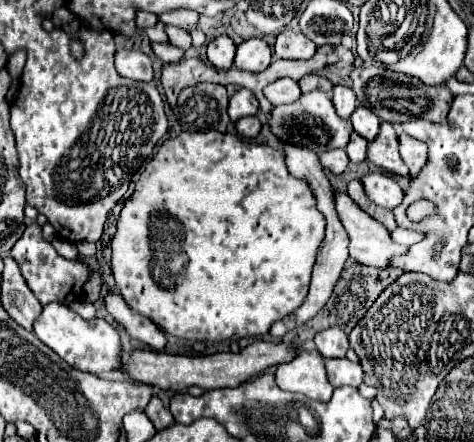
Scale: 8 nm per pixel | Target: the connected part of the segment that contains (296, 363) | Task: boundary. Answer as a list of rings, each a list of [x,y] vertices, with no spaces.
[[[298,350],[292,362],[276,368],[276,382],[286,392],[304,394],[318,402],[328,402],[334,390],[326,378],[324,358],[316,350]]]

